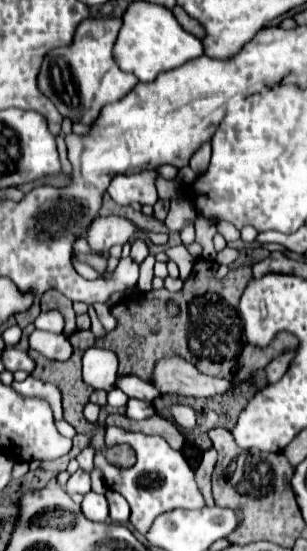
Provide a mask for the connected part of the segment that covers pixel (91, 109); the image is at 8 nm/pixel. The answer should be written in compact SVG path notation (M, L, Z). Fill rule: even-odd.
M108 16L106 20L86 18L78 24L68 46L54 48L44 56L38 74L38 86L42 94L54 102L62 116L90 126L96 120L102 104L120 100L138 82L134 74L122 72L112 58L112 46L120 26L122 20L118 16Z

